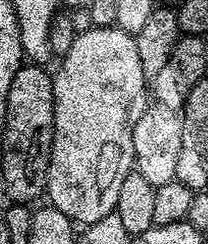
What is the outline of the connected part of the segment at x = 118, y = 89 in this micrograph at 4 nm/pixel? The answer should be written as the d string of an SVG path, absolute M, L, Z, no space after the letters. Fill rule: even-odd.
M94 28L84 34L76 34L73 40L73 48L69 48L67 54L62 55L59 71L53 74L53 92L55 93L55 135L51 145L51 163L47 173L46 197L50 205L56 206L65 216L69 216L76 224L90 224L101 220L101 216L112 213L117 204L117 195L121 193L121 184L125 176L129 176L135 170L135 153L133 152L133 128L137 120L141 120L141 112L145 112L149 105L149 80L141 72L141 60L137 56L137 44L132 35L126 34L118 28Z

